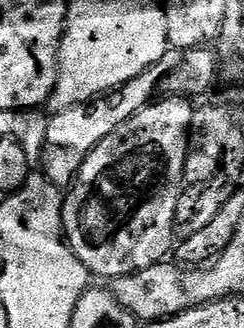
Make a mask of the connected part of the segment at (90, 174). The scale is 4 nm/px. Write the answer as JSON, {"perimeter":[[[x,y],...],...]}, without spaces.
{"perimeter":[[[168,95],[163,99],[157,99],[142,111],[138,111],[138,115],[134,115],[129,121],[122,123],[122,127],[118,127],[114,133],[106,135],[106,139],[102,139],[102,143],[98,143],[98,147],[94,147],[94,151],[90,151],[86,163],[82,163],[82,171],[78,171],[75,181],[72,182],[63,198],[64,235],[67,245],[75,253],[78,260],[88,268],[89,274],[96,276],[97,273],[100,277],[115,279],[122,275],[130,275],[134,271],[142,271],[151,265],[161,264],[167,258],[164,256],[171,249],[173,252],[174,241],[172,245],[172,237],[177,236],[176,212],[178,211],[178,199],[182,191],[182,175],[184,174],[184,164],[188,154],[188,130],[192,128],[193,112],[193,102],[181,96]]]}

